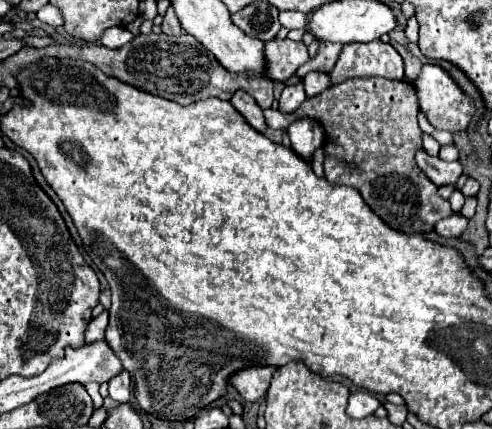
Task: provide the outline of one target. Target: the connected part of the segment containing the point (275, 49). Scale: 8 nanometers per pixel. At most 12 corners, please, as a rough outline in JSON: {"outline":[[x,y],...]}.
{"outline":[[274,38],[264,44],[266,76],[288,80],[308,62],[304,42]]}

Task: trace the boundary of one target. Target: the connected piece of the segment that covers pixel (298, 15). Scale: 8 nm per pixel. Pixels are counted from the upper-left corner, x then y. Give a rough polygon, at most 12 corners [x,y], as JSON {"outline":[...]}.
{"outline":[[280,12],[280,24],[288,30],[304,28],[302,12]]}

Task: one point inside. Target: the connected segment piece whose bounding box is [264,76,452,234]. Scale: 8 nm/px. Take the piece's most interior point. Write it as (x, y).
(371, 124)

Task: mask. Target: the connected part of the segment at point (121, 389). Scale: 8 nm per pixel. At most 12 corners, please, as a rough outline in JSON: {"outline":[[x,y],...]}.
{"outline":[[126,370],[108,382],[112,400],[130,398],[130,374]]}

